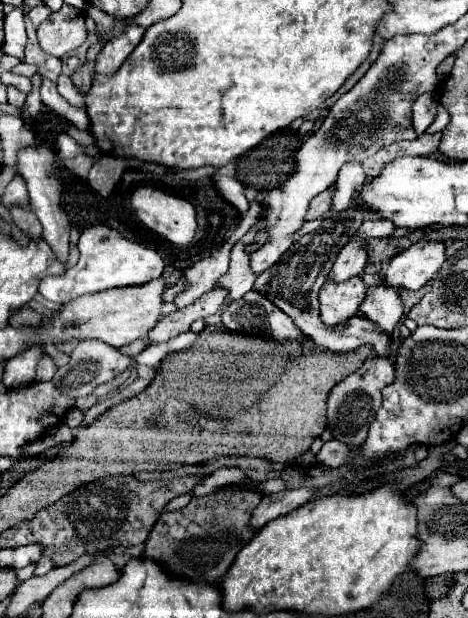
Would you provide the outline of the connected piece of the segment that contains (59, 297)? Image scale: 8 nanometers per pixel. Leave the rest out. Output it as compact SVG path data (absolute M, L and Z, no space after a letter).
M94 225L94 227L84 229L80 235L80 241L78 241L78 249L80 249L80 261L76 267L68 269L66 273L62 273L58 277L46 277L40 283L38 293L44 295L48 301L62 305L62 303L68 303L86 293L98 293L98 291L104 291L110 287L142 285L142 283L148 283L148 281L160 277L162 269L164 269L164 261L154 249L128 241L118 231L114 231L106 225Z

